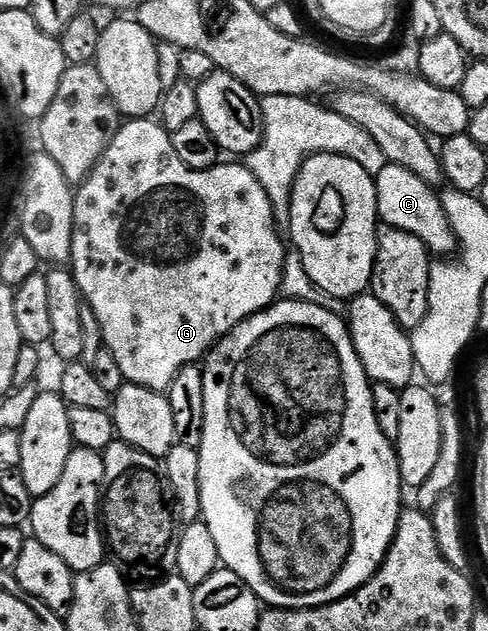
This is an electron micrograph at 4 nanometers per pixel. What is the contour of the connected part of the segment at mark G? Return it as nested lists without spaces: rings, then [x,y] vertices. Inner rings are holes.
[[[127,119],[127,120],[124,120],[124,121],[123,121],[123,122],[122,122],[122,124],[120,124],[120,126],[119,126],[119,129],[118,129],[118,131],[117,131],[117,132],[116,132],[116,133],[115,133],[115,138],[114,138],[114,139],[113,139],[113,140],[111,140],[111,142],[110,142],[110,143],[109,143],[109,147],[108,147],[108,148],[107,148],[107,150],[106,150],[106,151],[104,151],[104,152],[103,152],[103,157],[102,157],[102,158],[101,158],[101,159],[100,159],[100,160],[99,160],[99,161],[98,161],[98,163],[97,163],[97,164],[96,164],[96,165],[95,165],[95,168],[94,168],[94,169],[92,169],[92,170],[91,170],[91,173],[90,173],[90,175],[88,175],[88,177],[87,177],[87,179],[86,179],[86,181],[84,181],[84,182],[83,182],[83,184],[82,184],[82,185],[80,185],[80,186],[78,186],[78,188],[76,188],[76,189],[75,189],[75,190],[74,190],[74,195],[75,195],[75,210],[74,210],[74,211],[73,211],[73,251],[72,251],[72,252],[71,252],[71,260],[70,260],[70,262],[69,262],[69,268],[70,268],[70,271],[71,271],[71,273],[72,273],[72,274],[73,274],[73,275],[74,275],[74,277],[75,277],[75,282],[76,282],[76,283],[77,283],[77,287],[78,287],[78,288],[79,288],[79,292],[80,292],[80,294],[81,294],[81,296],[82,296],[82,298],[83,298],[83,300],[84,300],[84,302],[85,302],[85,304],[87,304],[87,305],[88,305],[88,306],[89,306],[89,307],[91,307],[91,308],[92,308],[92,309],[93,309],[93,314],[95,314],[95,316],[96,316],[96,319],[97,319],[97,323],[99,323],[99,324],[100,324],[100,331],[101,331],[101,333],[102,333],[102,344],[103,344],[103,345],[104,345],[104,346],[105,346],[105,348],[106,348],[106,349],[107,349],[107,350],[109,350],[109,352],[110,352],[110,353],[111,353],[111,354],[112,354],[112,355],[113,355],[113,359],[117,359],[117,367],[121,367],[121,375],[122,375],[122,376],[123,376],[123,380],[124,380],[124,382],[127,382],[127,383],[130,383],[130,384],[132,384],[132,385],[140,385],[140,386],[141,386],[141,387],[145,387],[145,388],[146,388],[146,389],[158,389],[158,390],[160,390],[160,391],[166,391],[166,390],[168,390],[168,389],[170,389],[170,387],[171,387],[171,384],[172,384],[172,383],[173,383],[173,379],[174,379],[174,378],[175,378],[175,377],[176,377],[176,376],[177,376],[177,375],[178,375],[178,374],[179,374],[179,372],[181,372],[181,370],[183,370],[183,369],[184,369],[184,367],[186,367],[186,365],[193,365],[193,364],[196,364],[196,363],[199,363],[199,362],[202,362],[202,361],[203,361],[203,360],[204,360],[204,358],[206,358],[206,356],[207,356],[207,354],[208,354],[208,353],[210,353],[210,352],[211,352],[211,350],[212,350],[212,349],[214,349],[214,348],[215,348],[215,345],[216,345],[216,343],[217,343],[217,342],[219,342],[219,341],[220,341],[220,340],[221,340],[221,339],[222,339],[222,337],[224,337],[224,335],[225,335],[225,334],[226,334],[226,333],[228,333],[228,332],[229,332],[229,331],[233,331],[233,327],[237,327],[237,326],[238,326],[238,325],[239,325],[239,324],[240,324],[240,323],[241,323],[241,322],[242,322],[242,321],[244,321],[244,320],[245,320],[245,318],[247,318],[247,317],[251,317],[251,316],[253,316],[253,314],[255,314],[255,313],[259,313],[259,312],[261,312],[261,310],[263,310],[263,309],[267,309],[267,308],[269,308],[269,306],[271,306],[271,305],[274,305],[274,304],[275,304],[275,302],[276,302],[276,300],[277,300],[277,298],[278,298],[278,297],[279,297],[279,296],[280,296],[280,293],[281,293],[281,290],[282,290],[282,288],[283,288],[283,268],[284,268],[284,267],[285,267],[285,263],[286,263],[286,262],[287,262],[287,259],[288,259],[288,256],[289,256],[289,249],[288,249],[288,246],[287,246],[287,245],[286,245],[286,244],[285,244],[285,241],[284,241],[284,245],[285,245],[285,246],[283,246],[283,241],[282,241],[282,239],[281,239],[281,238],[279,238],[279,233],[278,233],[278,231],[277,231],[277,230],[275,230],[275,228],[277,228],[277,222],[276,222],[276,220],[275,220],[275,212],[274,212],[274,211],[273,211],[273,207],[272,207],[272,206],[271,206],[271,204],[270,204],[270,203],[269,203],[269,195],[265,195],[265,187],[261,187],[261,183],[257,183],[257,179],[256,179],[256,178],[255,178],[255,177],[254,177],[254,175],[252,175],[252,174],[251,174],[251,172],[249,172],[249,170],[248,170],[248,169],[247,169],[247,166],[246,166],[246,164],[243,164],[243,163],[239,163],[239,165],[226,165],[226,163],[220,163],[220,164],[217,164],[217,165],[214,165],[214,167],[212,167],[212,168],[211,168],[211,169],[190,169],[190,168],[189,168],[189,166],[188,166],[188,165],[186,165],[186,164],[185,164],[185,163],[181,163],[181,159],[177,159],[177,151],[173,151],[173,143],[172,143],[172,142],[171,142],[171,134],[169,134],[169,133],[167,133],[167,132],[166,132],[166,131],[165,131],[165,130],[163,130],[163,127],[162,127],[162,125],[160,125],[160,124],[159,124],[159,122],[158,122],[158,120],[155,120],[155,119]]]

